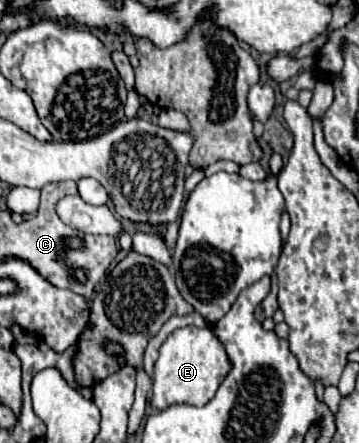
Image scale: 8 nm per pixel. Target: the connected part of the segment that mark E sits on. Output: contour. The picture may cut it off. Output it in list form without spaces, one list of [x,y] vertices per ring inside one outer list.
[[[197,326],[177,328],[163,342],[159,358],[155,362],[151,406],[155,410],[165,410],[173,404],[203,406],[215,396],[219,384],[229,374],[229,370],[231,364],[225,354],[225,348],[211,328],[197,328]]]

